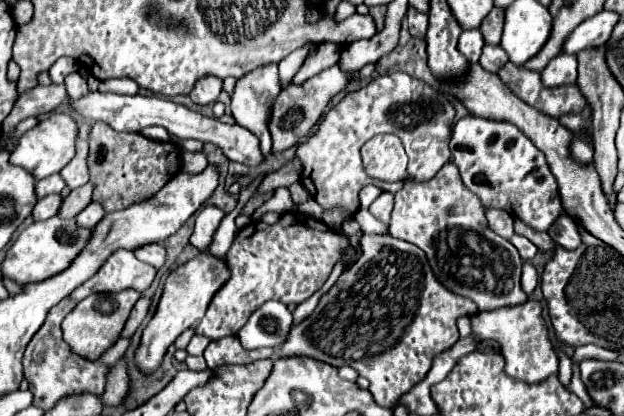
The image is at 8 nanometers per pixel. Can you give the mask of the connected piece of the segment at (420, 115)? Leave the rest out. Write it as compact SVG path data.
M406 73L380 75L372 79L366 87L348 93L318 125L318 131L298 145L296 155L300 157L304 169L300 173L300 183L324 209L342 205L348 211L360 207L358 193L364 185L376 185L382 191L396 193L402 189L402 181L388 183L366 175L362 167L360 149L366 141L380 133L394 133L402 139L408 153L408 173L416 181L430 181L440 167L450 161L450 135L456 109L442 91L432 89L428 83L418 81Z

